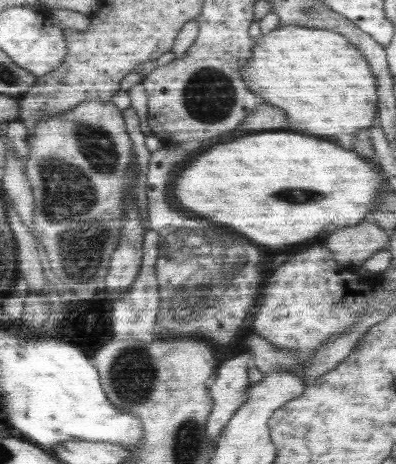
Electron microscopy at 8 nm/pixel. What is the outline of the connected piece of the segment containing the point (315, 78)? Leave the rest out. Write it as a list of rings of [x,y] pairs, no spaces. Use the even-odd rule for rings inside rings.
[[[276,25],[270,32],[262,33],[253,43],[251,57],[241,66],[241,75],[245,79],[246,86],[261,98],[261,102],[270,102],[272,106],[278,106],[286,113],[287,119],[294,130],[300,130],[304,134],[314,134],[314,136],[334,137],[339,134],[352,134],[362,129],[372,126],[373,120],[377,117],[378,95],[377,79],[374,78],[373,71],[370,70],[369,63],[366,62],[365,55],[349,42],[345,35],[338,34],[333,30],[311,29],[303,26]]]

